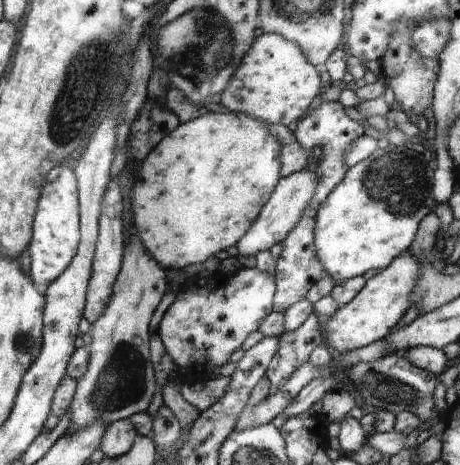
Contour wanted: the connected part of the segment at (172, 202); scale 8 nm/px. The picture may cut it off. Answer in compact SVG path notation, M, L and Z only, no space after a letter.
M206 113L181 123L139 163L133 183L133 230L149 254L161 266L186 267L205 262L219 250L227 250L240 242L255 224L265 204L279 184L279 142L271 134L269 123L248 114Z

